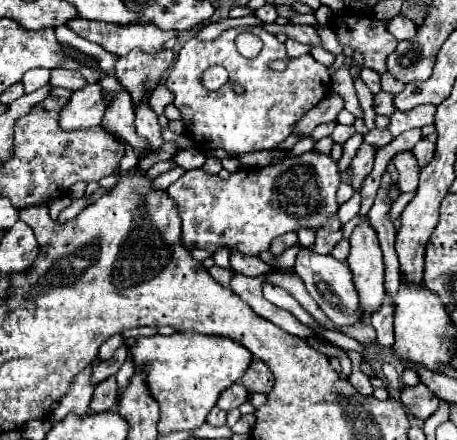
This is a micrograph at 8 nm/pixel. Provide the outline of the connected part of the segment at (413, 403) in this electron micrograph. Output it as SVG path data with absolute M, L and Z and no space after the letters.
M418 384L418 386L412 386L412 388L404 388L400 400L420 420L426 420L428 416L432 416L436 412L438 404L440 404L440 400L430 390L426 390L424 384Z

